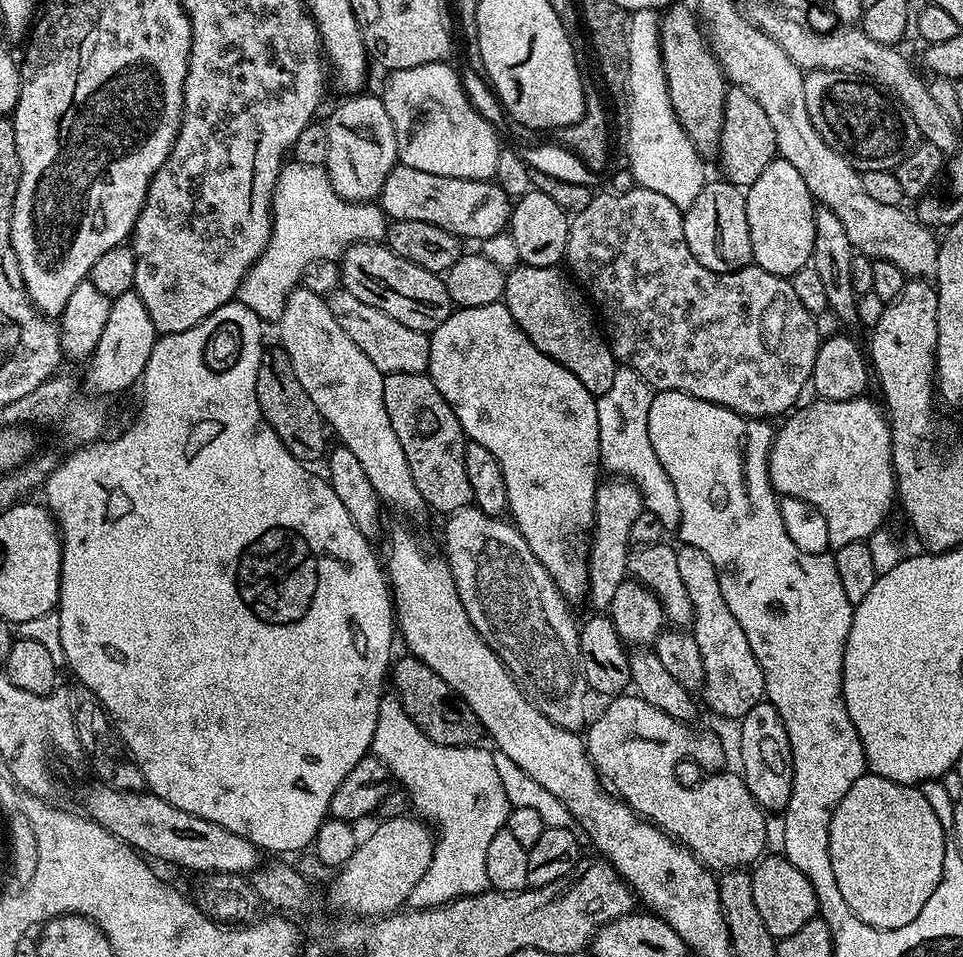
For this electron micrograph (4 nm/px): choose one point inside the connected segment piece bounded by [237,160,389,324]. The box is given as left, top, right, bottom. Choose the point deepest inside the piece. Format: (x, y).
(310, 222)

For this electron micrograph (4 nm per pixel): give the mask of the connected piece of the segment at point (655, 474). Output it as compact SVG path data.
M617 367L610 390L596 397L600 462L605 473L627 478L640 489L645 509L662 518L665 530L676 530L680 527L682 506L678 494L674 494L670 474L662 470L662 462L658 462L658 454L654 454L654 446L650 446L650 402L653 395L653 388L635 370Z

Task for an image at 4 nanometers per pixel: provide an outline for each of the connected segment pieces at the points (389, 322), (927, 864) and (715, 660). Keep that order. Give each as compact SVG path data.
M337 290L326 298L330 306L330 314L338 318L338 326L354 338L354 346L378 366L378 370L385 374L390 372L423 372L427 373L430 362L429 333L410 330L410 326L402 326L402 322L394 322L390 314L382 314L382 310L374 310L374 306L366 306L354 294Z
M865 772L831 816L828 849L842 898L867 925L878 929L908 926L941 881L947 839L919 787Z
M686 544L678 551L678 570L682 573L682 582L686 582L686 594L690 594L692 603L690 631L698 642L698 650L702 650L702 697L710 711L720 716L743 718L765 699L764 671L750 650L750 642L746 642L742 626L738 626L738 618L730 614L726 598L722 598L722 586L718 586L714 562L710 562L702 550Z

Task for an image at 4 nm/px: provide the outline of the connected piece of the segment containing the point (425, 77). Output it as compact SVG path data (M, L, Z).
M451 63L414 66L410 70L388 72L382 99L390 122L394 122L396 154L399 163L414 170L426 170L426 174L442 174L446 178L466 178L467 180L492 180L496 175L498 154L502 144L492 129L492 124L468 101L460 76L451 68Z

